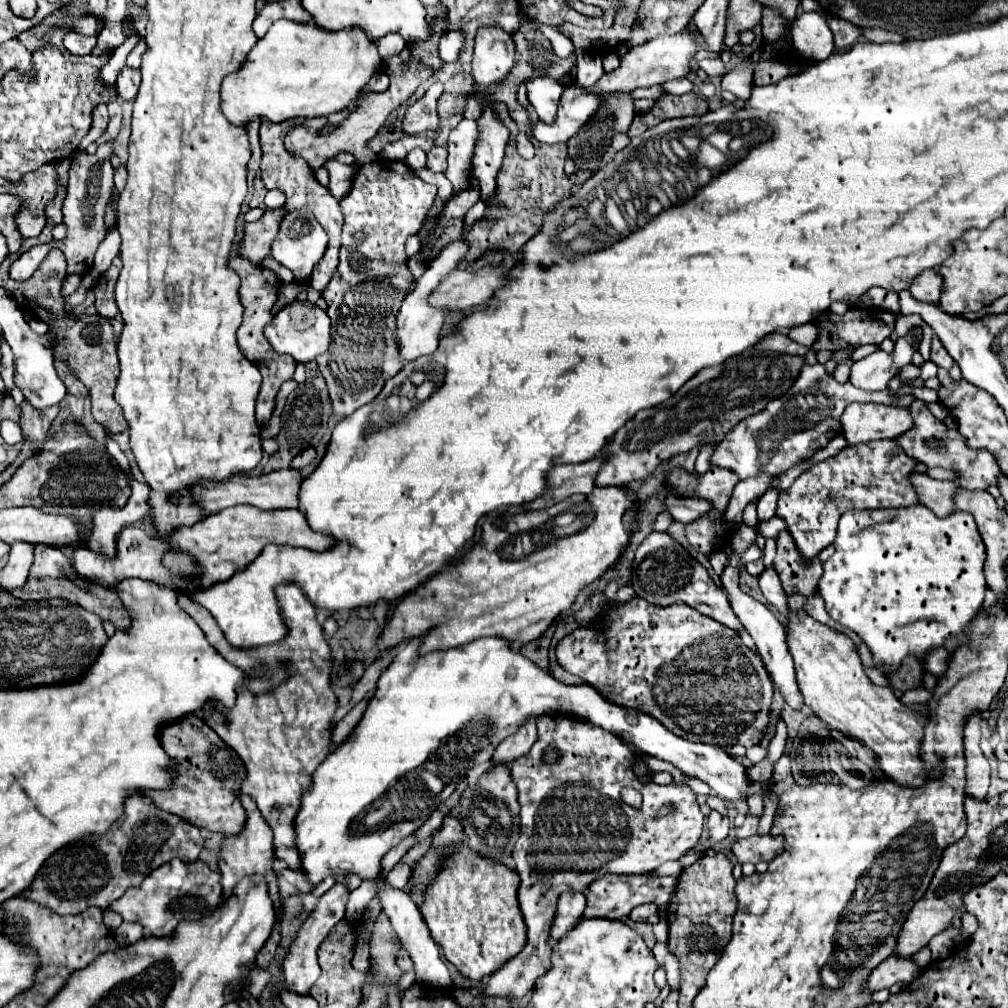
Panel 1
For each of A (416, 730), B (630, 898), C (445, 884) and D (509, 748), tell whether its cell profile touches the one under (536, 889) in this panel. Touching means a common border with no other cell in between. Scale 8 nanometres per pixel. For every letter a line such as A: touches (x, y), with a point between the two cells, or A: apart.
A: touches (584, 721)
B: touches (615, 874)
C: touches (522, 919)
D: touches (532, 744)

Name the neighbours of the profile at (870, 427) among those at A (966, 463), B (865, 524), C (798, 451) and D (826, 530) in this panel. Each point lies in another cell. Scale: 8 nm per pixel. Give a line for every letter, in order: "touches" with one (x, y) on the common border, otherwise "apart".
A: touches (910, 426)
B: apart
C: touches (859, 402)
D: touches (871, 441)

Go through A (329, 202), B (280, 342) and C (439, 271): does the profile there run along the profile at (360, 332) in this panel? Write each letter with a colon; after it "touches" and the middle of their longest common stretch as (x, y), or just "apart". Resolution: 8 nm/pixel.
A: touches (339, 245)
B: touches (330, 334)
C: touches (395, 325)

